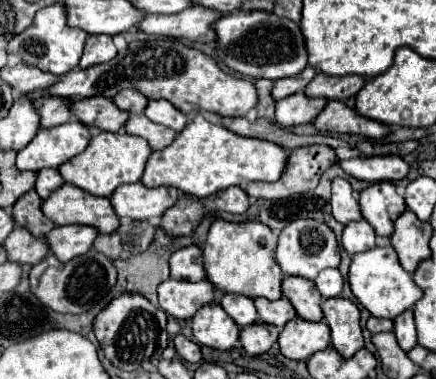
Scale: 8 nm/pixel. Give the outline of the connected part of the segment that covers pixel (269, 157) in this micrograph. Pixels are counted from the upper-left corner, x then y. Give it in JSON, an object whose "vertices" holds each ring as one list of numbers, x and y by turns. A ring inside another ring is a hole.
{"vertices":[[200,114,186,124,186,128,176,136,176,140,164,148,152,152,142,184,144,186,174,186,186,194,194,194,198,198,216,194,230,186,246,186,254,180,276,182,286,170,288,150,260,138,248,138,234,134,232,130,212,124,204,120]]}

